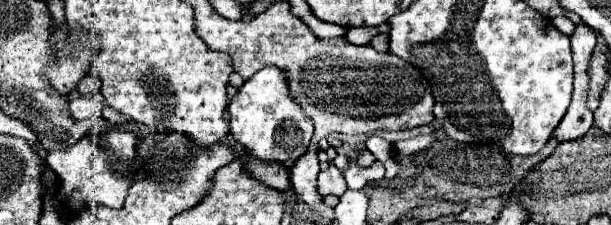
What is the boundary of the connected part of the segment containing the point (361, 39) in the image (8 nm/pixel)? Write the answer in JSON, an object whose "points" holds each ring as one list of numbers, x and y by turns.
{"points":[[383,23,379,29,363,29,363,27,353,27,345,33,345,37,355,43,355,45,367,45,371,41,371,37,375,37,377,33,387,33,387,23]]}

